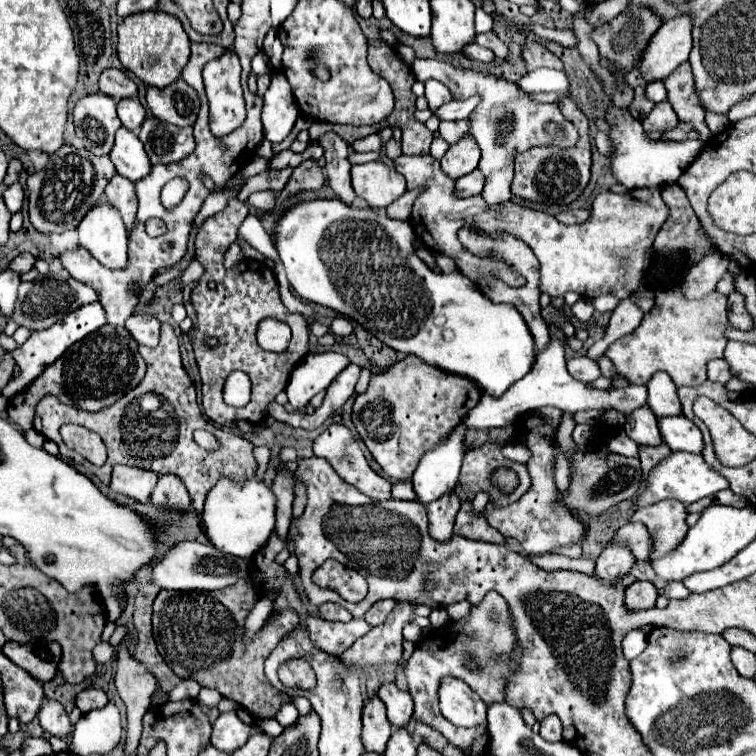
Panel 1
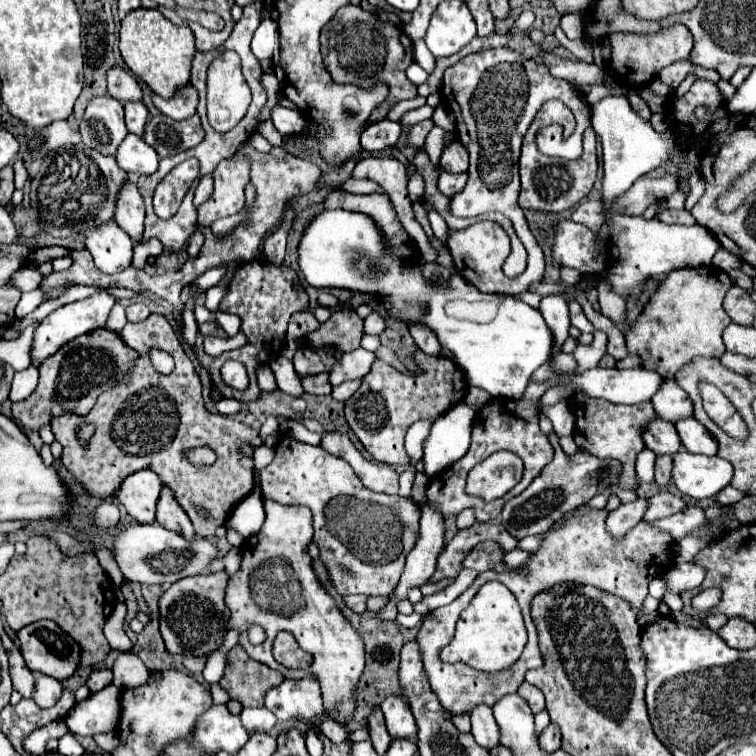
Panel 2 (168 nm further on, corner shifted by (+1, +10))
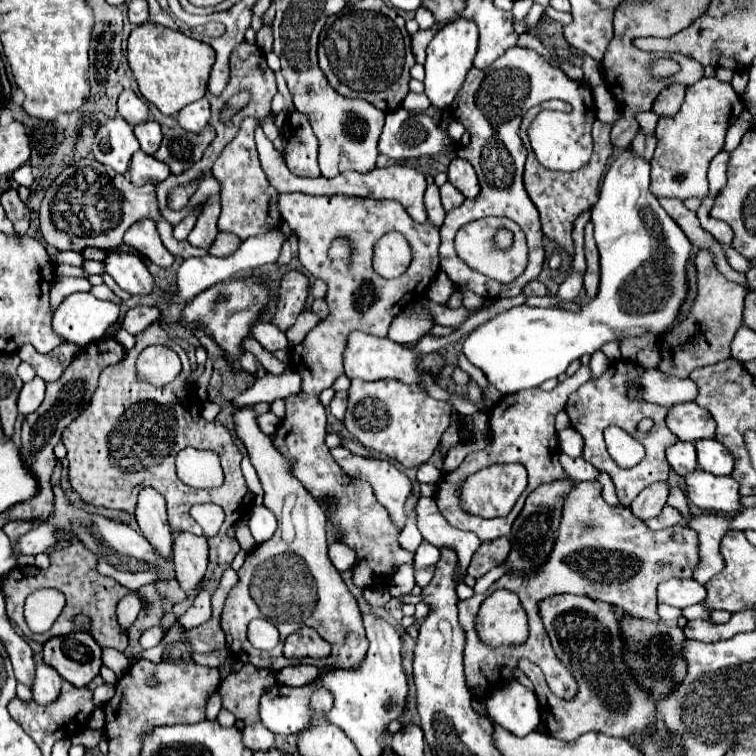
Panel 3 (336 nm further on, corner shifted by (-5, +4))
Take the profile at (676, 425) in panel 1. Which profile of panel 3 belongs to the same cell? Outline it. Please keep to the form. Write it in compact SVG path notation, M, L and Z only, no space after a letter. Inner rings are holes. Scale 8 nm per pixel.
M698 439L694 443L698 453L698 465L714 475L730 475L734 469L730 451L716 439Z

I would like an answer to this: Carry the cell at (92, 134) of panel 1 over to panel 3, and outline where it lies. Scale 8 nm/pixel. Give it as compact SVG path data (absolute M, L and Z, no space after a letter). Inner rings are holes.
M120 115L102 123L92 143L94 159L124 175L128 171L130 157L136 153L136 149L140 149L140 143L136 141L134 129Z

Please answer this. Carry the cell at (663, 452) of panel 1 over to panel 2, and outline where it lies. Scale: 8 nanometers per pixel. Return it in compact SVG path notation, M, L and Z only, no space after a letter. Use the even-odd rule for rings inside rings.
M662 455L656 459L656 485L660 489L666 489L666 485L670 483L670 469L672 469L670 455Z

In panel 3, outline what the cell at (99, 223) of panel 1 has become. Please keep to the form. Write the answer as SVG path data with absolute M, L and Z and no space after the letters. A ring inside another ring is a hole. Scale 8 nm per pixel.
M112 249L104 259L104 271L112 275L112 279L126 289L128 293L150 293L152 291L152 275L144 261L128 249Z

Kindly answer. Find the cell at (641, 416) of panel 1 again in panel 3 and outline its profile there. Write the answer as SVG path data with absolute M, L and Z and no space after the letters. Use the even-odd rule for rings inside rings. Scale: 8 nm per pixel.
M678 441L678 443L670 445L670 447L666 449L666 459L668 459L670 467L672 467L678 475L686 475L686 473L694 471L696 465L698 465L694 445L692 445L692 443L684 443L684 441Z

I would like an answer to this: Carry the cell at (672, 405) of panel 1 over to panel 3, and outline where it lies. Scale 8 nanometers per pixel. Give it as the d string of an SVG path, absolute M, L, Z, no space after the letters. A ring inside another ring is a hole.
M694 401L670 407L666 415L666 425L680 441L690 443L694 443L696 439L712 439L716 429L710 413L700 405L696 405Z

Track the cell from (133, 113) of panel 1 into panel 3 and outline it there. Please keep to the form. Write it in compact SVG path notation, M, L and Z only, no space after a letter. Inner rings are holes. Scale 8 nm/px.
M148 119L144 123L134 125L134 135L140 141L142 151L146 151L148 155L154 155L154 151L158 149L160 141L162 141L162 133L160 133L160 125L154 119Z

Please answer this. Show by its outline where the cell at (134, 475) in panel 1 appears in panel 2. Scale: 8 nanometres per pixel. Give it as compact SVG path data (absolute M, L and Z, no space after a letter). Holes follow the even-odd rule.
M150 469L136 471L122 481L118 501L126 507L128 515L142 525L150 525L156 519L156 503L162 491L162 483Z

